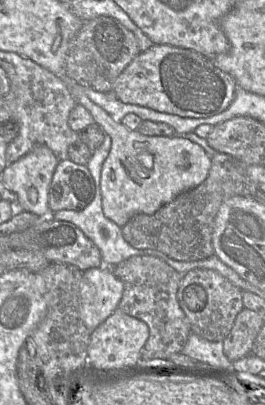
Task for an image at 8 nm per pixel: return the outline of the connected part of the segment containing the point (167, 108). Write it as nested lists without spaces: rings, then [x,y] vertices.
[[[166,44],[153,45],[136,56],[115,80],[112,93],[126,104],[135,104],[155,111],[188,118],[208,118],[226,110],[232,103],[237,83],[228,73],[217,68],[212,60],[196,51]]]

